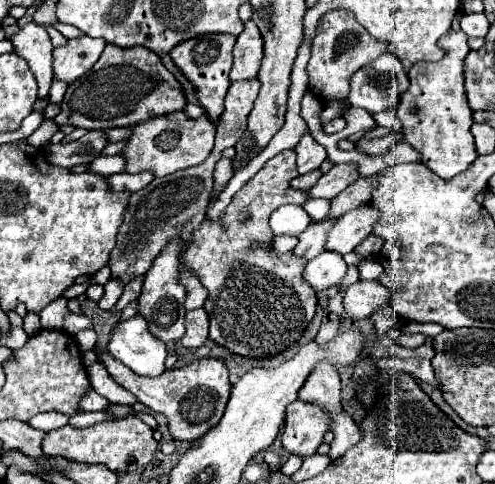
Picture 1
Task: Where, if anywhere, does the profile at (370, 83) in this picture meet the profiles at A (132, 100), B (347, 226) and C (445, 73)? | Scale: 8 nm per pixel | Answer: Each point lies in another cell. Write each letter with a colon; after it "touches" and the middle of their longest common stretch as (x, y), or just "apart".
A: apart
B: apart
C: touches (405, 91)

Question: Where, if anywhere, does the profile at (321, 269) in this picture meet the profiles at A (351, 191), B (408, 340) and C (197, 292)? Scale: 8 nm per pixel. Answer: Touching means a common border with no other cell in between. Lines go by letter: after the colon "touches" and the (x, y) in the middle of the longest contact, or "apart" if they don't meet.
A: apart
B: apart
C: apart

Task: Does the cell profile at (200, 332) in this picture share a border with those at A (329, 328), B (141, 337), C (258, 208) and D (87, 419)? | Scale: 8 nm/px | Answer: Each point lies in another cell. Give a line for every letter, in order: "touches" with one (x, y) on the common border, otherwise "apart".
A: apart
B: apart
C: touches (209, 321)
D: apart

